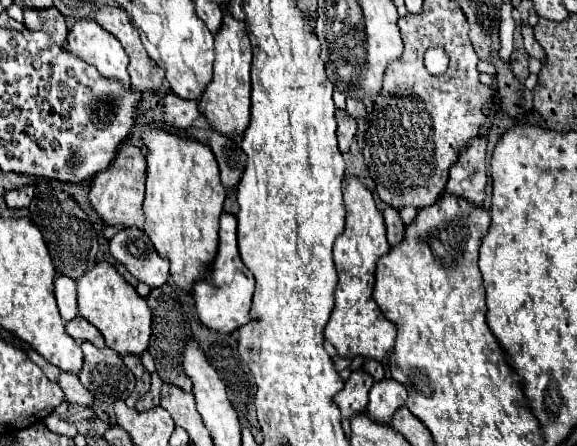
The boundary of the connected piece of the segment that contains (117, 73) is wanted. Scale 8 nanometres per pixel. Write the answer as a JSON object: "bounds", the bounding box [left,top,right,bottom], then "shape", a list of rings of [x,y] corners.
{"bounds":[66,19,130,89],"shape":[[[80,19],[68,33],[66,49],[94,65],[100,75],[120,81],[126,89],[130,89],[128,75],[128,55],[122,43],[104,31],[94,19]]]}

